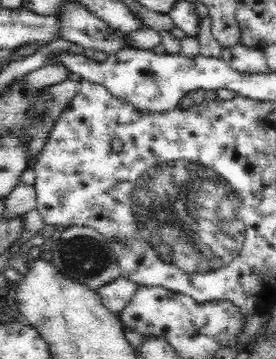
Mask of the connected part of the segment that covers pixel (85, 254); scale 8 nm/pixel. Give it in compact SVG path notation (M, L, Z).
M89 227L64 228L48 253L51 256L50 263L57 272L95 292L122 275L115 251L108 243L108 239Z

